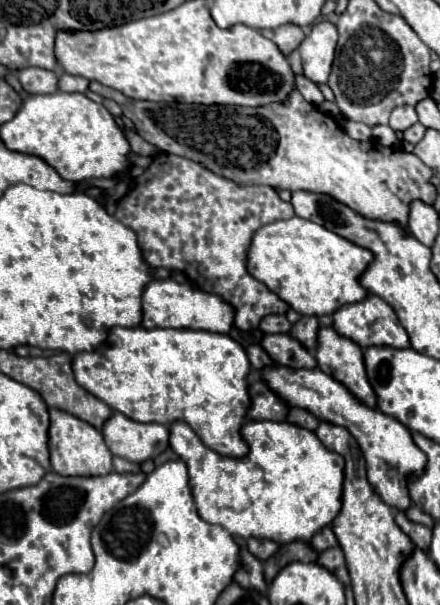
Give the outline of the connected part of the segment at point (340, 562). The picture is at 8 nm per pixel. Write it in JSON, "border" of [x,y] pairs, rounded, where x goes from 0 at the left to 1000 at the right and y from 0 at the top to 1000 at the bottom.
{"border":[[[752,902],[739,912],[730,912],[725,922],[720,922],[720,932],[743,939],[770,962],[793,969],[793,945],[789,945],[789,936],[784,936],[784,919],[780,919],[770,902]]]}

